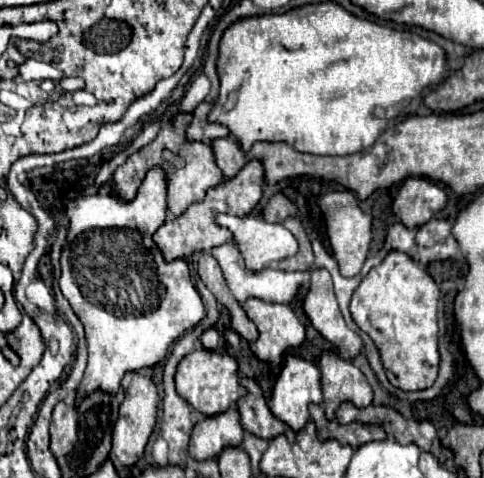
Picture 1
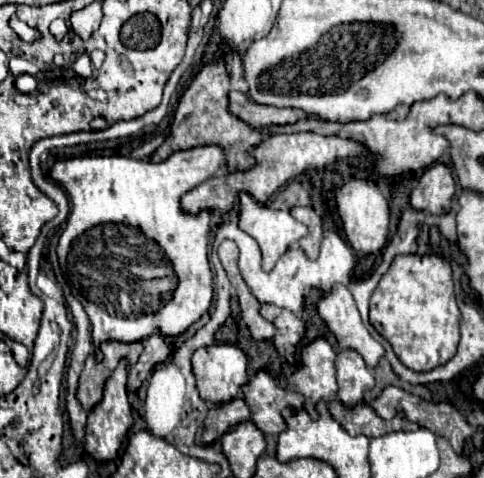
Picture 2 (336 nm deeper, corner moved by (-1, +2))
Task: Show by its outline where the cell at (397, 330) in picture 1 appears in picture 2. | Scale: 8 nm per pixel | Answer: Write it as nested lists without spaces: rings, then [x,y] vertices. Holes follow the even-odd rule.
[[[406,254],[396,256],[388,272],[378,282],[378,288],[370,300],[370,324],[376,328],[380,336],[384,336],[400,362],[416,372],[428,372],[436,366],[442,366],[456,354],[456,346],[460,340],[460,310],[454,300],[454,284],[450,264],[434,254]]]

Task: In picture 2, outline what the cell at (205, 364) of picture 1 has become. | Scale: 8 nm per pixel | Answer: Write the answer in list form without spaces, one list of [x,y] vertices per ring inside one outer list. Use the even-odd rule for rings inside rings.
[[[214,344],[196,350],[192,356],[192,372],[196,376],[196,388],[200,392],[200,398],[212,404],[224,404],[236,398],[240,394],[240,388],[248,382],[246,364],[248,364],[246,354],[232,344],[222,344],[222,346]]]

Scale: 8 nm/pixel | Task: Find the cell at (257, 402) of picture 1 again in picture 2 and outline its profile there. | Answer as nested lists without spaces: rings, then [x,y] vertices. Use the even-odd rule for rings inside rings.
[[[258,372],[246,386],[242,386],[244,400],[252,412],[252,422],[264,434],[276,436],[286,430],[282,410],[288,406],[301,409],[304,398],[286,388],[278,388],[268,372]]]

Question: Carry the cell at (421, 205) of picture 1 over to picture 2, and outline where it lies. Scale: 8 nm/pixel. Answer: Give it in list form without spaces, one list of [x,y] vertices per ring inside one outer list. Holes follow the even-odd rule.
[[[434,164],[430,166],[418,186],[410,194],[410,204],[416,210],[426,210],[430,214],[448,214],[452,196],[454,196],[454,178],[448,166]]]

